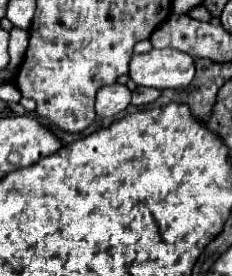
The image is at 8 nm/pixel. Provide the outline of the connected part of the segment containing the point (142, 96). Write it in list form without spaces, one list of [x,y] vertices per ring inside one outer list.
[[[136,87],[136,91],[132,93],[132,105],[148,105],[152,101],[156,101],[160,97],[158,89],[152,87]]]

